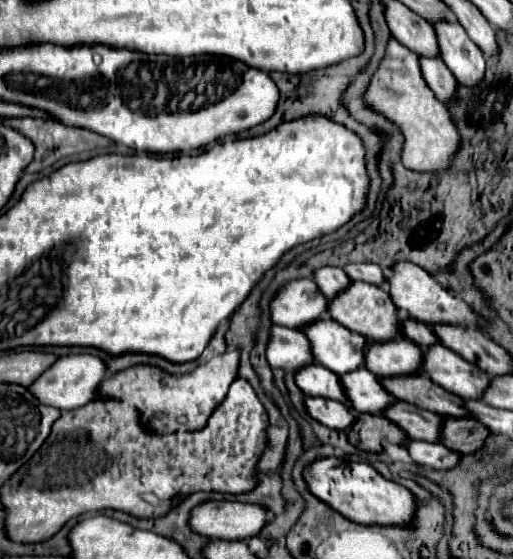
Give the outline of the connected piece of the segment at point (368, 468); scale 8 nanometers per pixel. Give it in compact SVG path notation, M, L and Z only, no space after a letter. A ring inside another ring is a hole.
M326 457L316 459L306 471L304 479L308 483L308 489L334 507L338 513L348 517L350 521L362 523L362 525L384 525L384 527L400 527L400 529L412 529L414 527L414 497L410 497L410 491L394 481L384 479L372 465L362 461L348 461L342 457Z

